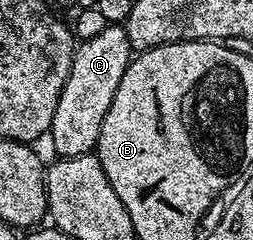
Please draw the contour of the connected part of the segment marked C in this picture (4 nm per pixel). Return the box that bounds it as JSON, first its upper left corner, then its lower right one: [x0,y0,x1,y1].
[48,24,132,158]

